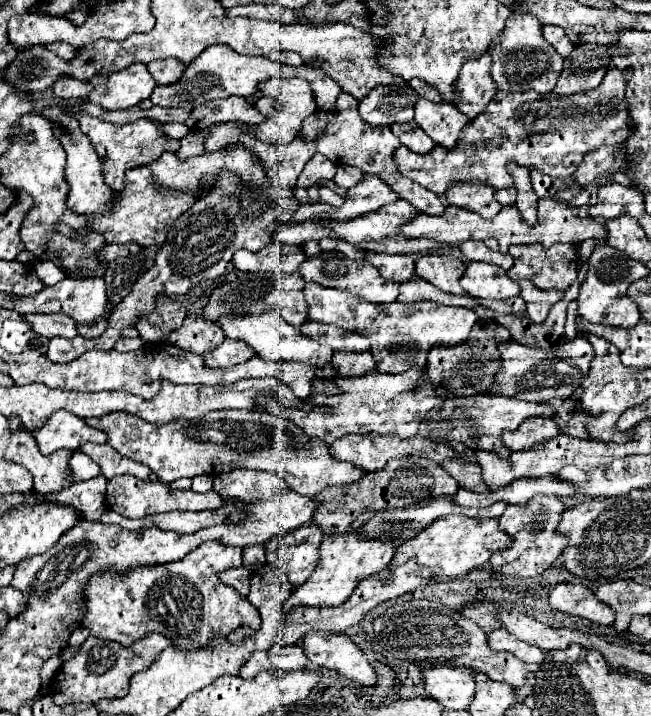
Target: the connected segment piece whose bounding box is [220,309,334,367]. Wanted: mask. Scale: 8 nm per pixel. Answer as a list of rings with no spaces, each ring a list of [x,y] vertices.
[[[268,309],[262,315],[232,315],[232,317],[222,317],[220,325],[224,329],[224,335],[230,339],[242,339],[246,341],[262,359],[268,361],[298,361],[298,363],[308,363],[312,367],[322,367],[330,363],[332,349],[330,345],[318,345],[310,337],[304,337],[294,325],[286,323],[284,317],[276,309]]]

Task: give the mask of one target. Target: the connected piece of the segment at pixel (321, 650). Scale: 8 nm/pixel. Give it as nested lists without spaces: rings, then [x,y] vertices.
[[[310,631],[302,639],[302,647],[304,645],[306,645],[308,659],[312,663],[338,671],[340,675],[366,687],[378,683],[376,671],[368,663],[364,651],[360,651],[344,633]]]

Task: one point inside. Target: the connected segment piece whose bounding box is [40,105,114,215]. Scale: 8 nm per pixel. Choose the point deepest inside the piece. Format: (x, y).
(88, 193)

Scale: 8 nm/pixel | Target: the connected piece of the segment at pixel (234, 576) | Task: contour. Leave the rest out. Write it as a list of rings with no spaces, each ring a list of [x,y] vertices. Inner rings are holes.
[[[238,567],[238,569],[228,569],[224,575],[222,575],[222,581],[230,583],[242,597],[248,595],[248,589],[250,589],[250,571],[244,569],[244,567]]]

